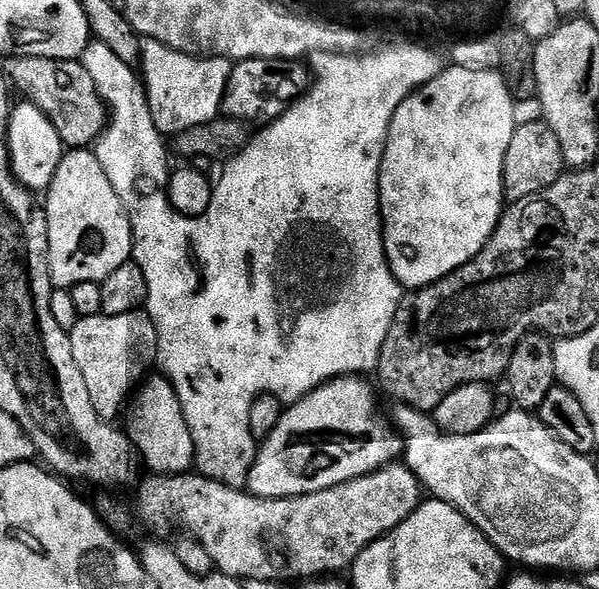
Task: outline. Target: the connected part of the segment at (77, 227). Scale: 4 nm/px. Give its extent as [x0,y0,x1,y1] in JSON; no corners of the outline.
[43,149,133,287]

